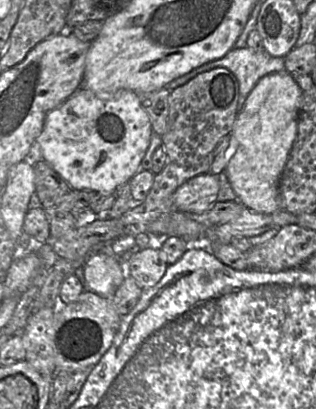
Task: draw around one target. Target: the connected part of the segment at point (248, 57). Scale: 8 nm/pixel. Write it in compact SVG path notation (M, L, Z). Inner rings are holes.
M234 47L224 57L193 69L189 73L174 79L164 88L171 92L187 83L197 74L216 67L224 67L230 70L237 78L239 82L237 112L239 113L243 109L249 93L262 77L285 71L285 59L283 57L273 57L265 50Z

